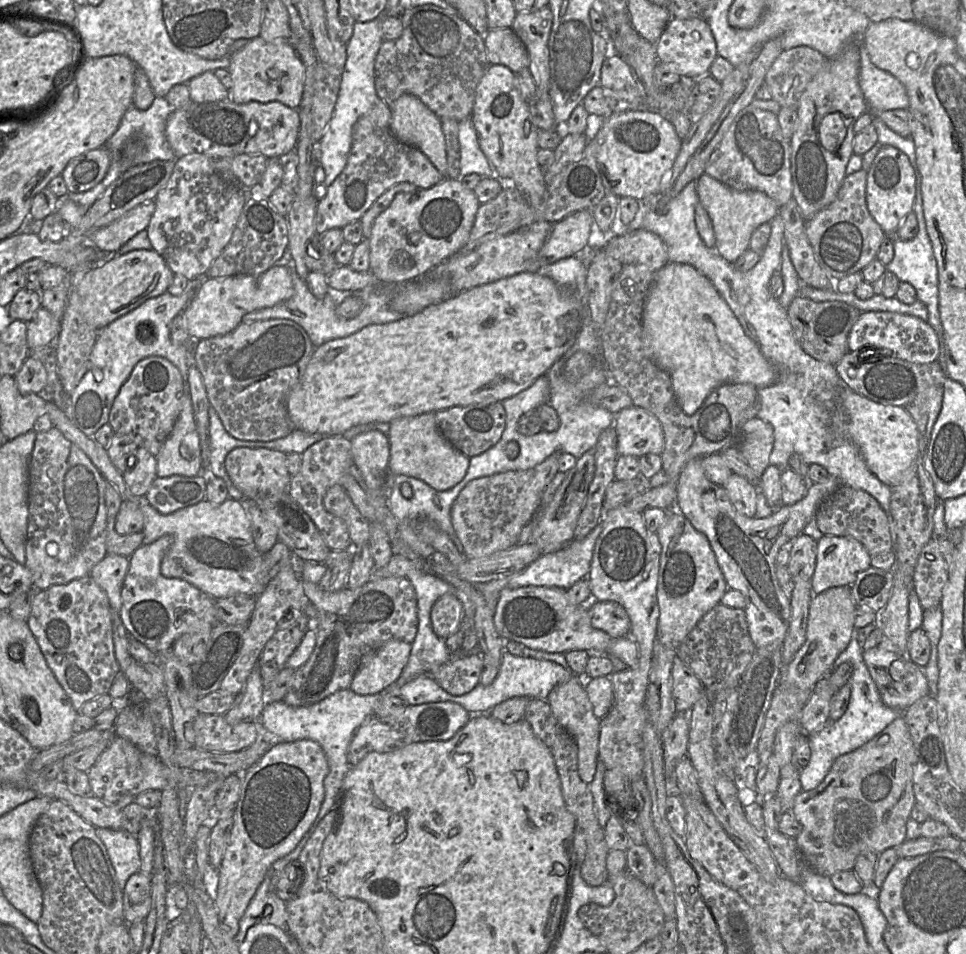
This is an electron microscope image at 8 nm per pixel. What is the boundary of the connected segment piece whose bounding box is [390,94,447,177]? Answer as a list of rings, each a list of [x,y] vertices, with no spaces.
[[[412,94],[401,95],[393,102],[390,110],[390,130],[393,136],[400,142],[418,148],[437,170],[447,177],[446,145],[440,118]]]

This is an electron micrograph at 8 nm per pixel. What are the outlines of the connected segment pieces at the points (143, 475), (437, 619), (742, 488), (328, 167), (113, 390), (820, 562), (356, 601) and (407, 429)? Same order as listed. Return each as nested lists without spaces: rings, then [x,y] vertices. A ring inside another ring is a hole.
[[[143,446],[137,447],[134,456],[135,464],[123,473],[123,479],[132,496],[145,497],[157,477],[156,457]]]
[[[455,592],[441,596],[431,608],[431,624],[434,633],[441,639],[447,639],[458,631],[464,607]]]
[[[731,474],[722,485],[735,510],[746,517],[755,517],[758,487],[744,477]]]
[[[384,11],[381,15],[379,15],[372,21],[365,23],[355,22],[353,27],[353,34],[347,43],[346,62],[342,72],[340,89],[334,111],[327,125],[327,128],[323,133],[323,136],[316,147],[315,161],[317,161],[317,164],[322,166],[325,173],[325,179],[323,183],[316,185],[316,196],[318,200],[319,194],[323,193],[323,191],[333,183],[334,179],[343,171],[344,167],[346,166],[351,149],[352,128],[354,124],[360,116],[367,113],[378,102],[378,100],[380,100],[374,86],[374,63],[383,42],[383,39],[381,37],[381,24],[383,20]]]
[[[203,279],[189,281],[187,289],[179,296],[165,292],[148,299],[140,306],[116,319],[101,330],[88,360],[88,368],[79,384],[71,393],[73,423],[88,437],[108,423],[109,413],[121,386],[129,378],[135,365],[144,358],[161,356],[169,360],[180,371],[184,393],[190,394],[188,385],[188,344],[177,344],[171,340],[171,322],[184,311],[194,297]]]
[[[823,535],[817,541],[816,564],[810,580],[814,595],[838,586],[851,586],[857,576],[871,566],[872,556],[856,539],[846,536]]]
[[[405,577],[371,578],[359,588],[343,587],[338,591],[325,591],[316,583],[302,581],[302,588],[305,599],[317,609],[313,626],[316,644],[307,662],[295,670],[290,688],[282,700],[291,707],[309,706],[336,691],[349,689],[363,656],[389,640],[402,640],[411,645],[415,639],[418,628],[417,598],[413,585]]]
[[[435,412],[415,416],[401,416],[390,422],[388,438],[390,443],[389,472],[415,477],[437,491],[451,489],[465,476],[469,457],[457,450],[440,432]]]

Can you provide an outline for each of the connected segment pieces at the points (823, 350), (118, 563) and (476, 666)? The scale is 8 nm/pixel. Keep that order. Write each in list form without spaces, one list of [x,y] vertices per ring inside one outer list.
[[[797,295],[786,309],[793,335],[812,358],[836,365],[849,351],[848,336],[861,311],[841,301],[814,302]]]
[[[107,554],[89,574],[107,594],[114,614],[119,614],[122,606],[121,593],[129,565],[128,557]]]
[[[470,653],[452,656],[449,661],[429,675],[449,694],[461,696],[479,684],[482,668],[482,657]]]

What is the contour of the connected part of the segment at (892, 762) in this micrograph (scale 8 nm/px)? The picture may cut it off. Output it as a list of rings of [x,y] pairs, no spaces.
[[[901,715],[869,742],[838,757],[815,789],[801,791],[794,798],[790,812],[802,826],[795,840],[806,864],[817,874],[831,877],[840,871],[853,870],[857,857],[863,852],[880,854],[907,840],[906,824],[916,803],[913,764],[914,746]]]

